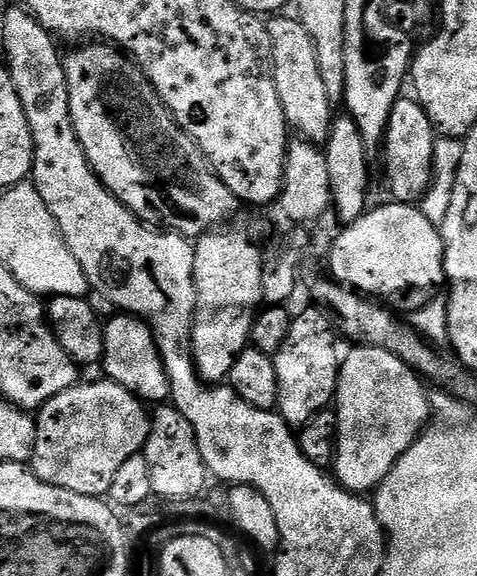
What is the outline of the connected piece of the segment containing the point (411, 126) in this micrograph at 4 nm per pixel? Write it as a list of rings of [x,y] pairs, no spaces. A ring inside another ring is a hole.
[[[403,97],[396,101],[392,109],[392,117],[386,130],[384,140],[384,152],[386,151],[386,177],[390,181],[390,191],[395,200],[399,203],[421,204],[430,186],[434,184],[434,145],[436,142],[436,132],[434,123],[428,117],[428,113],[414,97]]]

